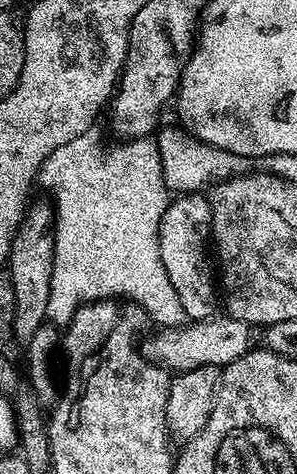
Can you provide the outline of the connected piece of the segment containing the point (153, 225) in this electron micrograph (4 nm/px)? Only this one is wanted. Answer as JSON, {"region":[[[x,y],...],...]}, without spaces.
{"region":[[[91,129],[83,133],[83,137],[59,145],[59,149],[43,161],[39,183],[49,187],[55,204],[51,294],[45,318],[53,325],[68,325],[84,303],[115,299],[136,303],[154,324],[161,327],[182,326],[186,322],[185,310],[179,305],[179,293],[175,293],[175,285],[171,285],[159,253],[159,225],[171,202],[171,192],[163,181],[159,149],[149,137],[126,139],[118,144],[118,147],[104,151],[100,133]]]}

